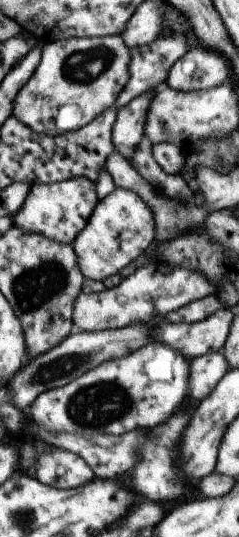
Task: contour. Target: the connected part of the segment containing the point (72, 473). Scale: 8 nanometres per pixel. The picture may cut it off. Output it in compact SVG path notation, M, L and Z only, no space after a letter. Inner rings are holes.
M54 447L36 457L31 476L41 484L61 490L86 485L94 477L88 464L79 455Z

